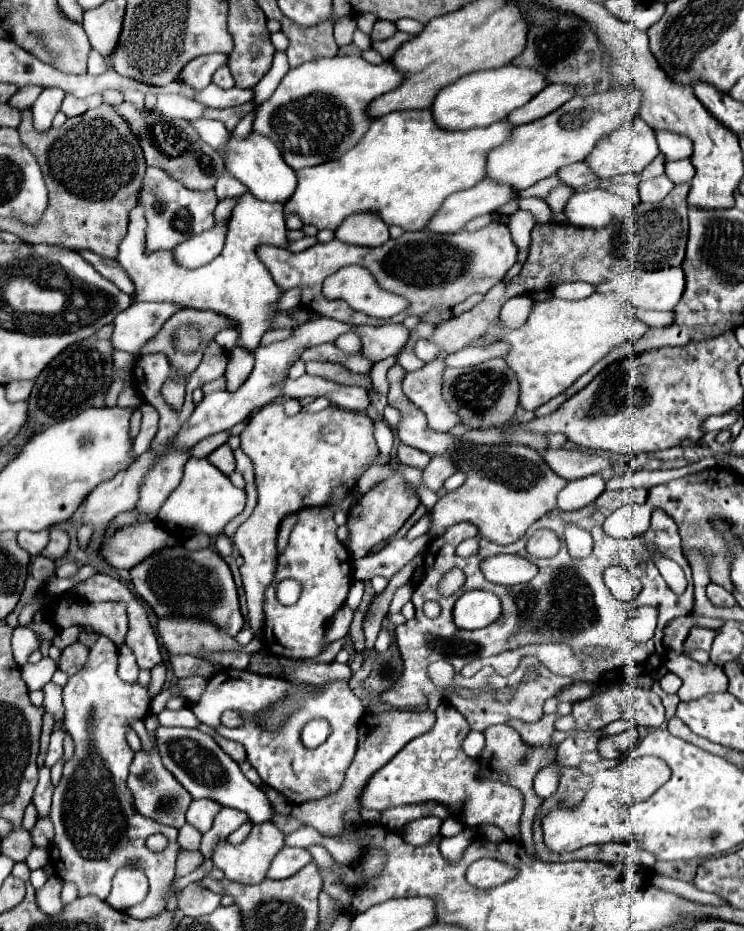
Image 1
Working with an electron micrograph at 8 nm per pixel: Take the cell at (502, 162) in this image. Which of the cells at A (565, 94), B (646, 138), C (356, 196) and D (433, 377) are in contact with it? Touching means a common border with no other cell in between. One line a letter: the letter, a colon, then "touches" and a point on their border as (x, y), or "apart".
A: touches (545, 115)
B: touches (608, 133)
C: touches (492, 148)
D: apart

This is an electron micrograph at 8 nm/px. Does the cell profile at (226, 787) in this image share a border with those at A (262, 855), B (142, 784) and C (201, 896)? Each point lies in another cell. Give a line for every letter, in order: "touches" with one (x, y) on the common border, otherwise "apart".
A: touches (261, 822)
B: touches (168, 769)
C: apart

